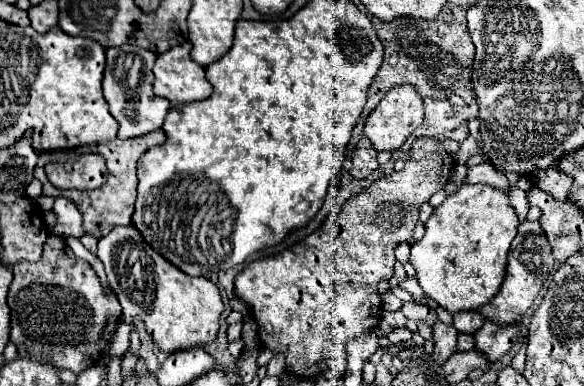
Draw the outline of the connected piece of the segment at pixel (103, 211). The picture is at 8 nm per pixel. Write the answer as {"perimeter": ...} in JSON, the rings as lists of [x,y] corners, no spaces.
{"perimeter":[[[154,130],[152,134],[146,134],[142,138],[134,138],[134,140],[120,140],[120,138],[116,138],[116,140],[110,140],[106,144],[92,144],[90,148],[82,148],[82,154],[100,154],[106,160],[106,180],[104,180],[104,184],[98,190],[92,190],[92,192],[86,192],[86,190],[58,190],[56,186],[50,184],[50,180],[46,178],[44,166],[48,164],[50,158],[60,158],[60,154],[46,154],[46,156],[40,154],[38,156],[38,164],[36,164],[36,178],[42,182],[42,194],[52,196],[52,198],[64,196],[70,202],[74,202],[76,208],[82,214],[84,232],[94,236],[94,238],[102,238],[102,236],[108,236],[108,232],[114,226],[128,226],[130,224],[130,218],[134,214],[136,184],[138,184],[136,162],[138,162],[138,158],[146,150],[150,150],[154,146],[162,146],[164,142],[166,142],[164,132],[162,130]]]}

